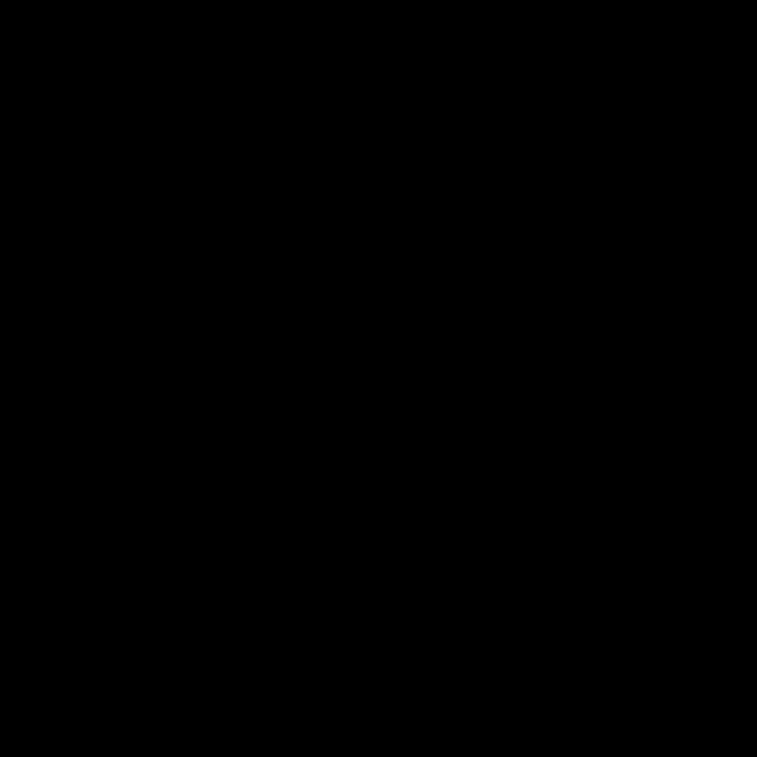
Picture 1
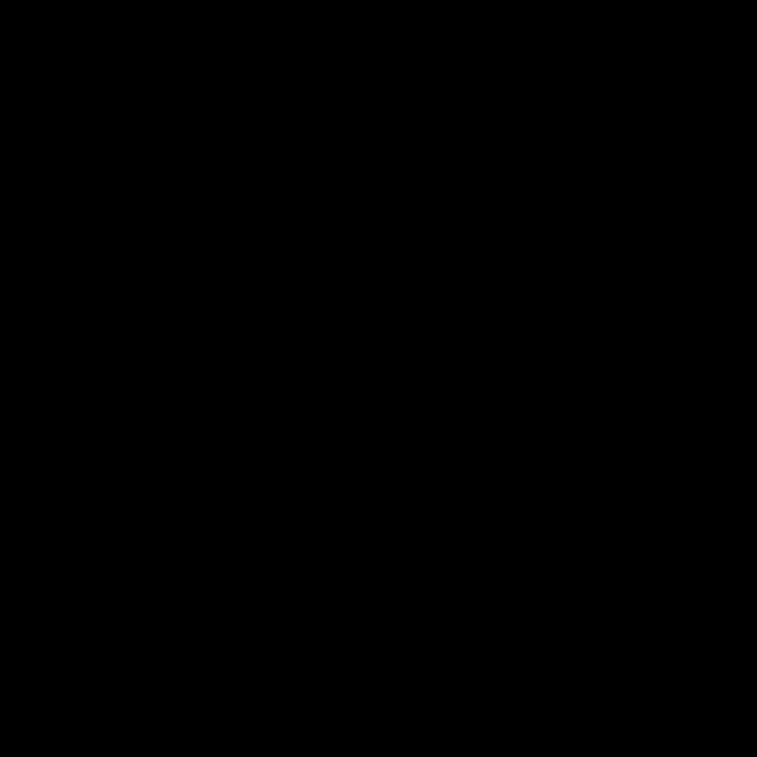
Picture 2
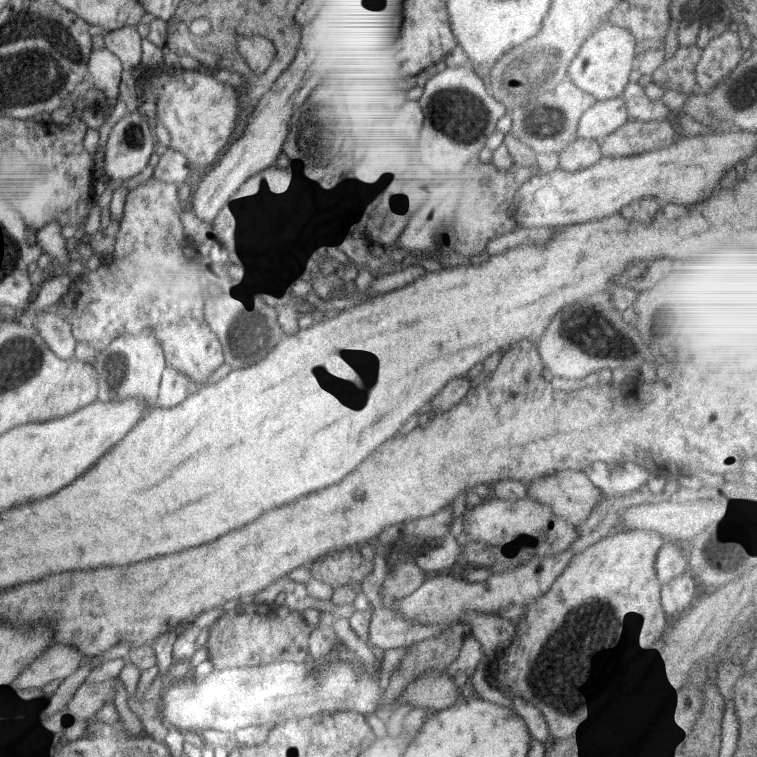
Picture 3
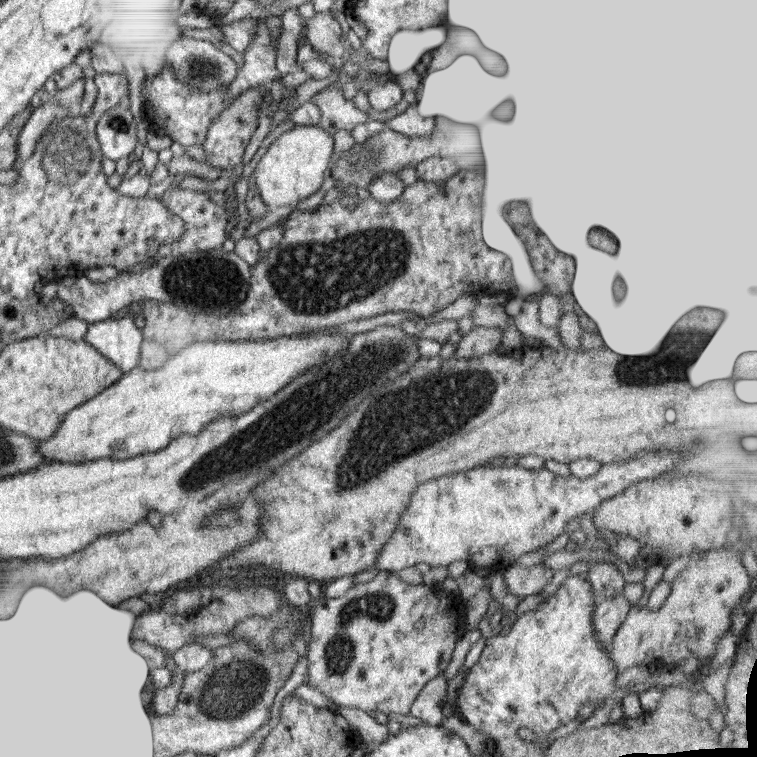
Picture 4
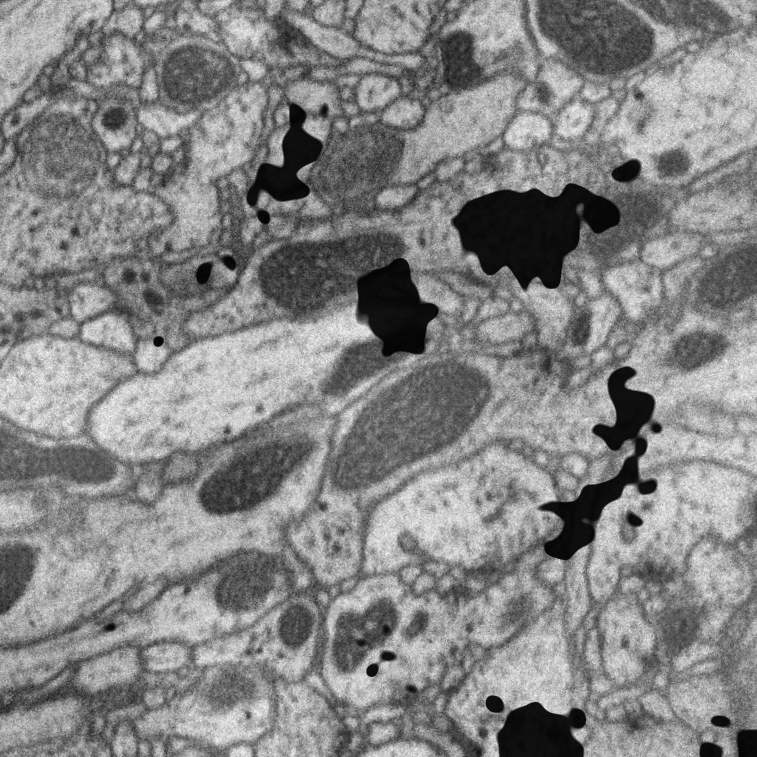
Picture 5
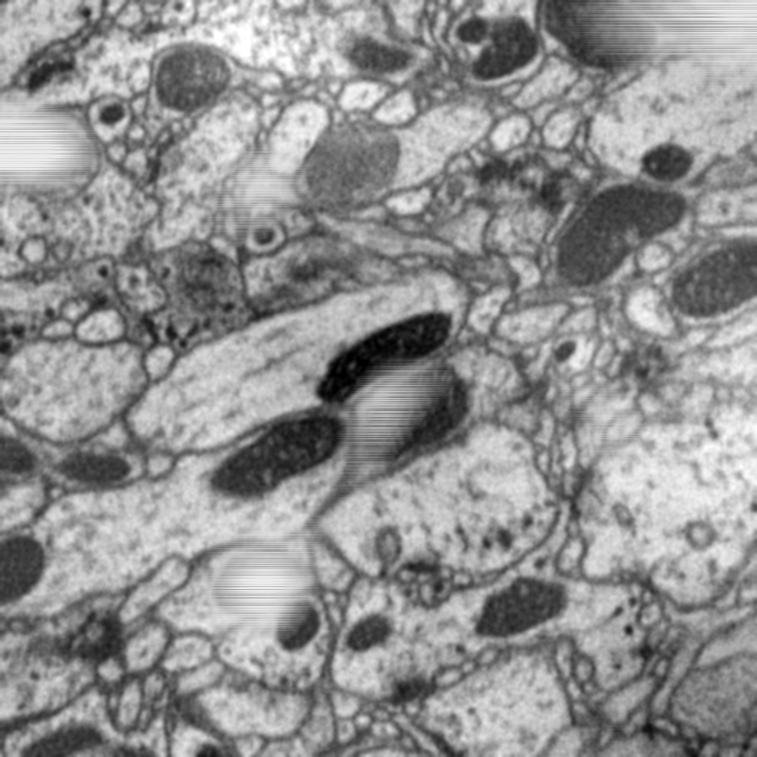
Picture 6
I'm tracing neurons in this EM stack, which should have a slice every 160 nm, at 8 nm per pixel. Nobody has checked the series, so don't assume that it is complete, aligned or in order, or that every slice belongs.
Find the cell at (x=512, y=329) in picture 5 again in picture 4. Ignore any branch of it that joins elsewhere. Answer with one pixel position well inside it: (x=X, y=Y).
(x=481, y=341)

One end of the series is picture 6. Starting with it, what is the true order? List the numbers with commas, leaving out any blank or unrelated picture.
6, 5, 4, 3

